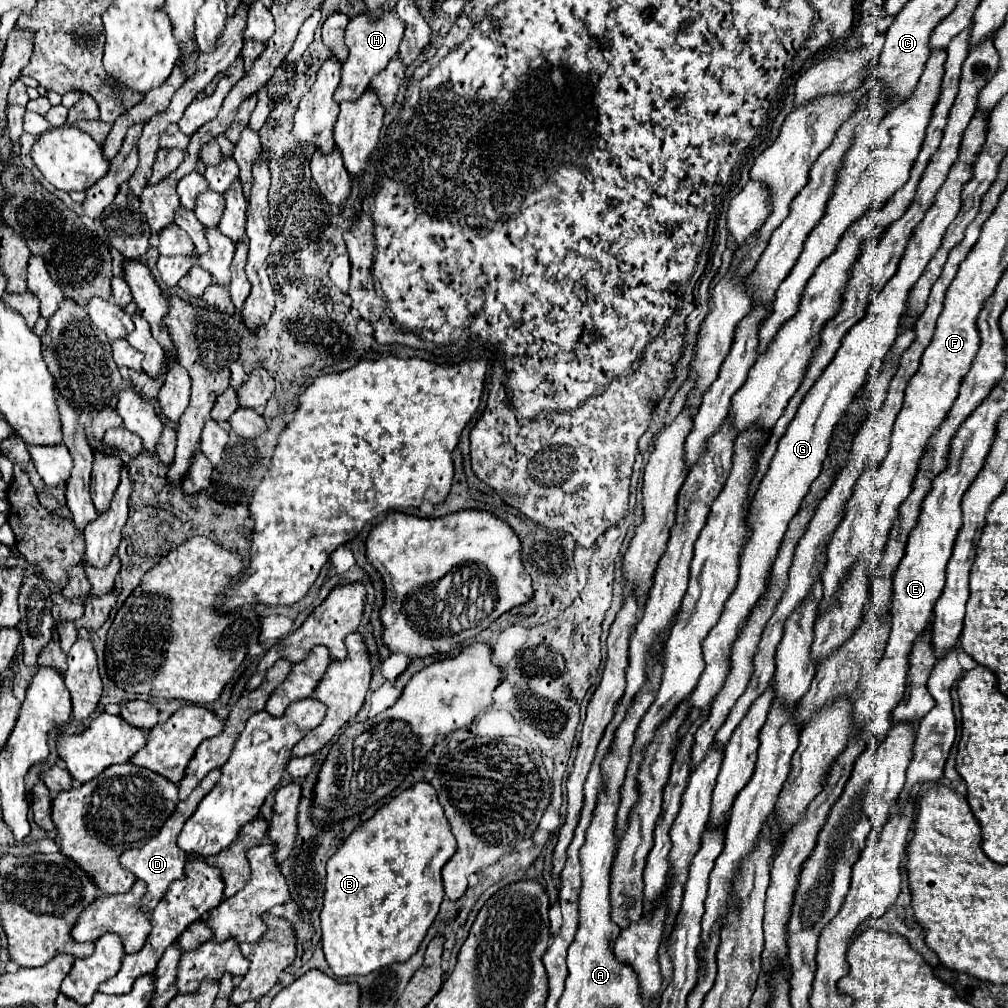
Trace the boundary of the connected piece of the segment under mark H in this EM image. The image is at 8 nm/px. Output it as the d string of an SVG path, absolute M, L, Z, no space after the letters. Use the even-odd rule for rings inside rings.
M386 11L380 17L372 17L370 13L360 13L360 15L352 17L346 27L346 45L350 49L350 55L342 63L342 81L336 89L334 99L338 103L358 99L362 95L362 91L368 89L372 77L378 71L382 71L388 65L388 61L398 53L402 35L404 35L402 19L398 19L398 15L394 15L392 11Z

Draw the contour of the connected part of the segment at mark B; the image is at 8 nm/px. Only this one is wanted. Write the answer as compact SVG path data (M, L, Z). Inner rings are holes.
M420 781L376 811L372 819L352 831L326 865L324 903L320 911L322 951L336 977L368 975L390 963L410 959L438 915L444 889L440 869L456 853L456 839L446 823L434 787Z

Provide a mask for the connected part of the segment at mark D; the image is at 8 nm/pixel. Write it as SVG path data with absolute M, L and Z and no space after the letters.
M220 769L210 771L210 773L198 783L198 787L190 793L190 797L188 797L186 801L178 803L178 807L174 809L174 815L170 815L170 819L162 825L162 831L160 831L154 839L150 839L150 843L146 843L142 849L128 849L128 851L124 851L124 855L120 857L120 865L126 867L126 869L130 869L130 873L132 873L136 879L142 879L142 881L146 883L146 895L144 895L142 901L140 901L140 909L142 909L144 913L150 913L150 911L156 907L156 903L162 899L162 895L168 891L168 885L170 885L174 879L180 879L180 877L184 875L186 853L178 849L176 837L178 837L178 833L182 831L184 823L190 819L190 815L196 811L196 807L198 807L198 803L202 801L202 797L214 787L214 783L218 781L218 777L220 777Z

